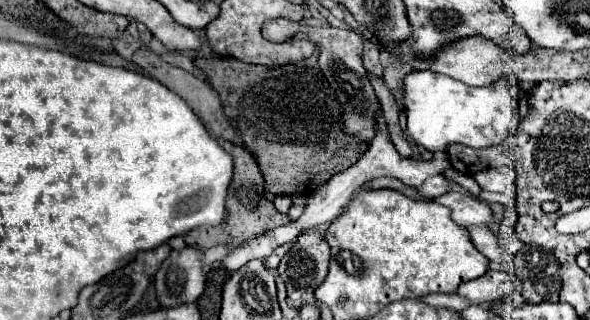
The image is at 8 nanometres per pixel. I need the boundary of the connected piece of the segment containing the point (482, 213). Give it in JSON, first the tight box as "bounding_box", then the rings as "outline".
{"bounding_box":[435,191,493,229],"outline":[[[449,191],[441,197],[437,197],[435,201],[449,207],[453,211],[453,221],[463,229],[489,227],[489,223],[493,219],[489,205],[485,205],[483,201],[477,201],[475,197],[469,197],[465,193]]]}

